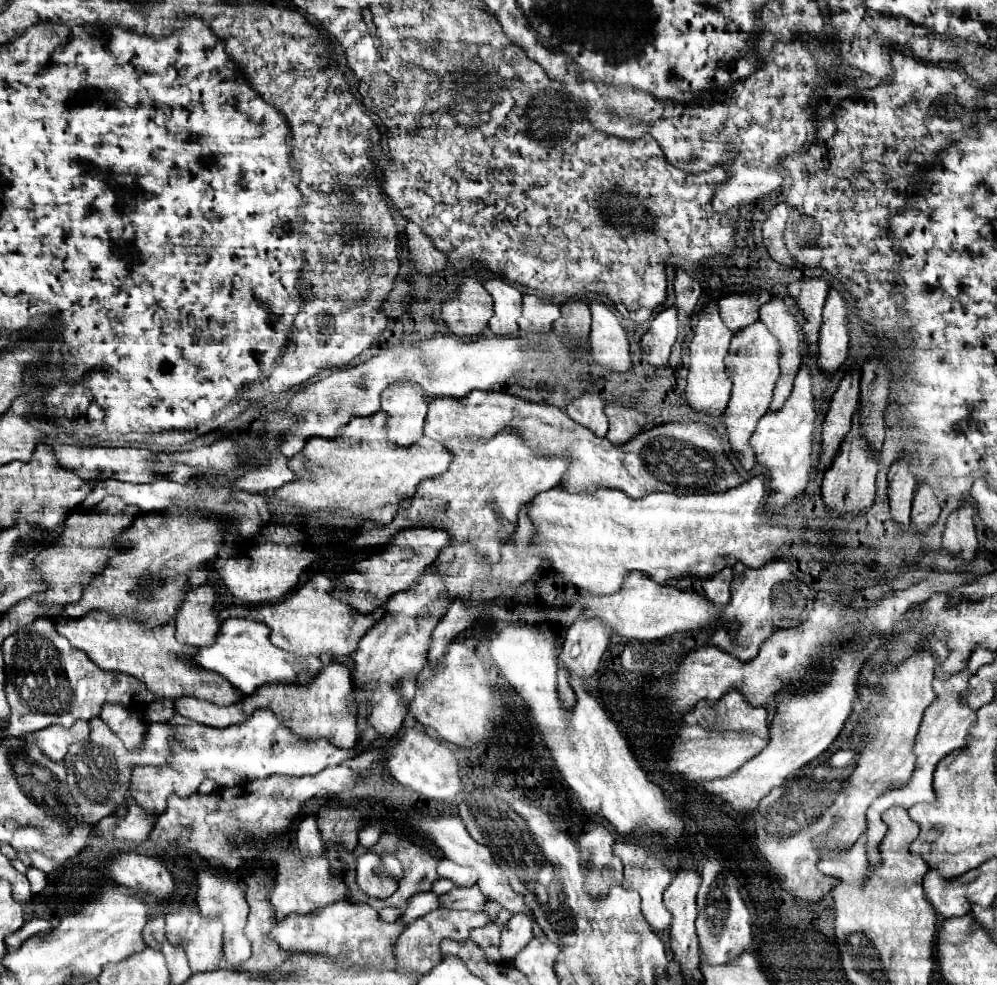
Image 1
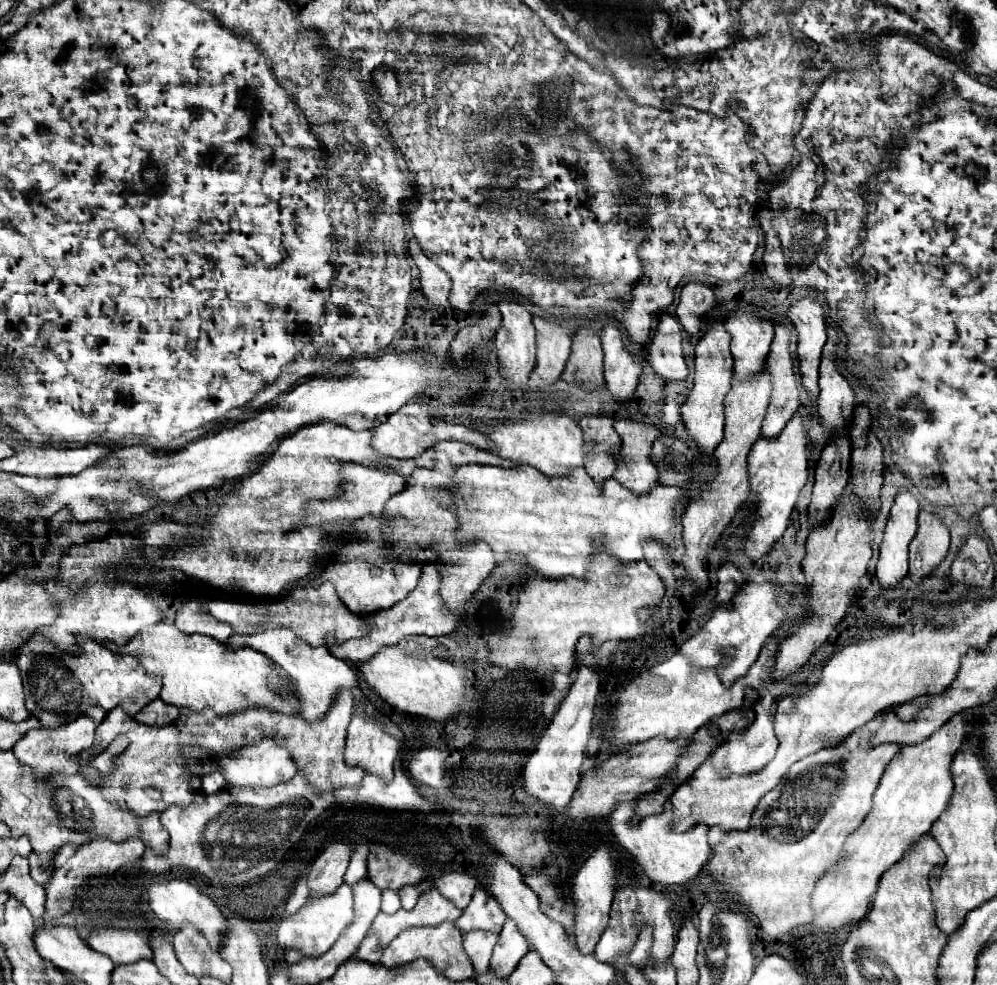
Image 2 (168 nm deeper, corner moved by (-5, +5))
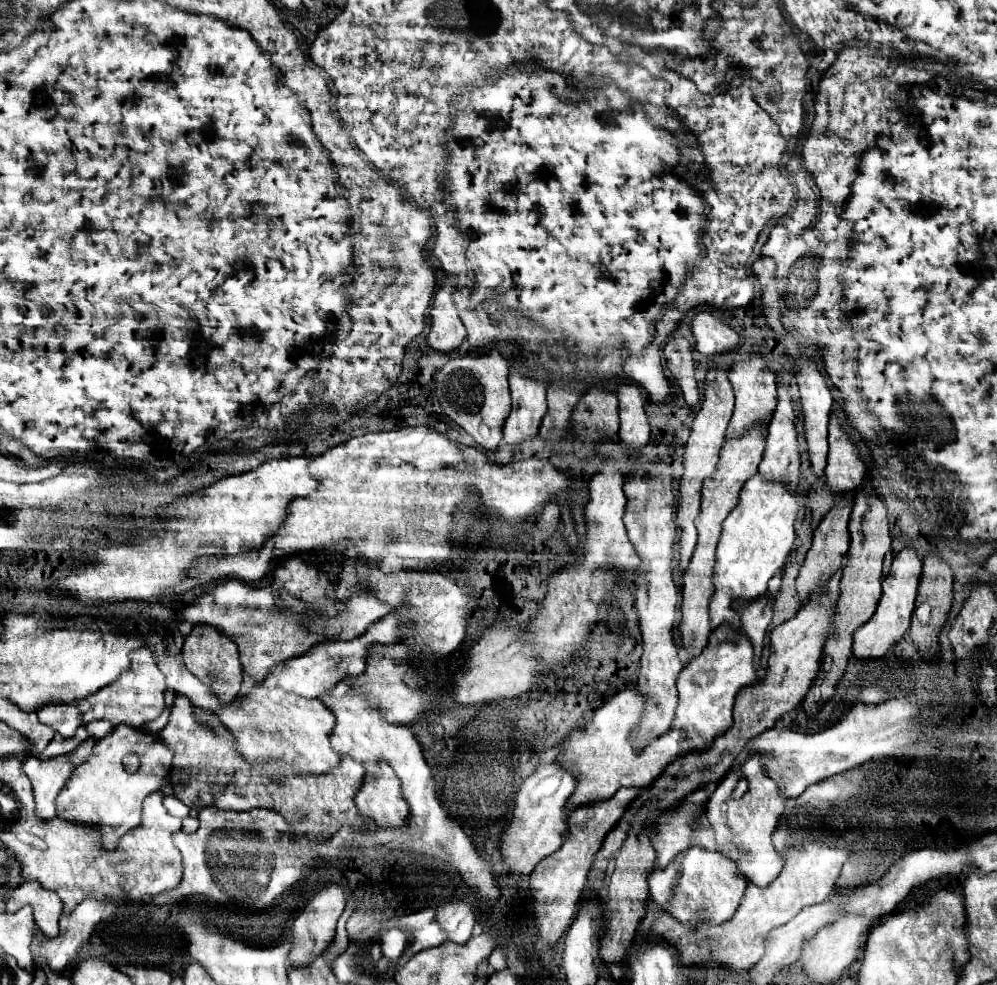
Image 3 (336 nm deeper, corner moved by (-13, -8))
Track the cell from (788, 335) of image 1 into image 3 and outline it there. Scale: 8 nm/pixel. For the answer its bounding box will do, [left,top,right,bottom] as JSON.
[759,382,801,486]

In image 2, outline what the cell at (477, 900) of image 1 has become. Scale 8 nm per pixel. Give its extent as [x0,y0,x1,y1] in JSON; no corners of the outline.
[411,889,461,925]

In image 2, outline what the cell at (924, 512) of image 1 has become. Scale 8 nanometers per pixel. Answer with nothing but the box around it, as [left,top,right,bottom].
[909,511,949,579]

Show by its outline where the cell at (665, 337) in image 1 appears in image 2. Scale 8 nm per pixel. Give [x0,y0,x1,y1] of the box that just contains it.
[649,315,689,381]

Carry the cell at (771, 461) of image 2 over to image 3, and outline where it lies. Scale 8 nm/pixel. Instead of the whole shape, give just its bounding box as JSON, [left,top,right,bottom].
[709,474,799,632]

